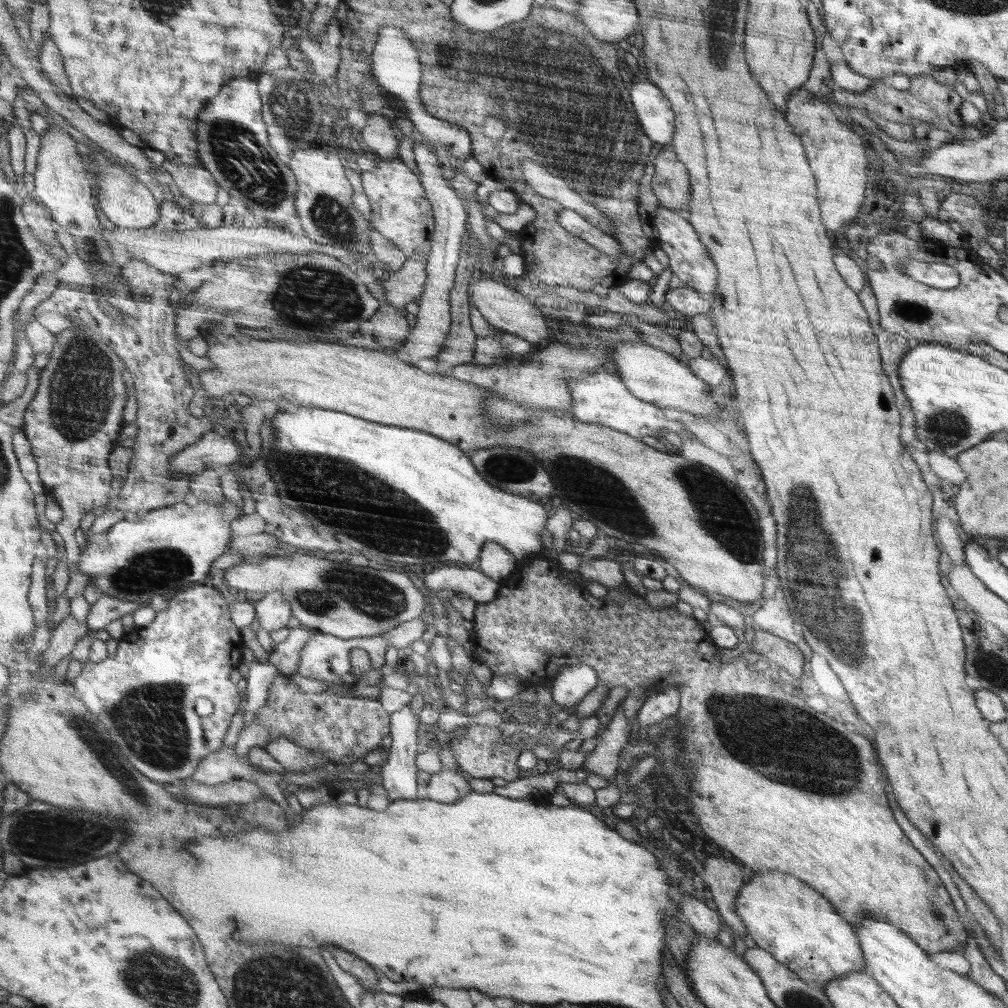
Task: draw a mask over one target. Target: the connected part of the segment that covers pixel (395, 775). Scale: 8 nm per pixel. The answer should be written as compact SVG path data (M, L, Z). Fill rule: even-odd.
M409 704L392 713L391 736L393 742L390 747L390 756L380 770L383 778L382 784L388 792L388 798L391 802L416 800L421 797L422 789L416 783L418 782L418 767L415 763L420 753L417 746L418 725L420 725L419 716Z

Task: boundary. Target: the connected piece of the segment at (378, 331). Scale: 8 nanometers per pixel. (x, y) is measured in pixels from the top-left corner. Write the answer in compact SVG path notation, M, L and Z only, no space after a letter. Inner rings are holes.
M383 304L369 320L374 326L374 339L380 346L396 350L408 338L409 330L406 311Z

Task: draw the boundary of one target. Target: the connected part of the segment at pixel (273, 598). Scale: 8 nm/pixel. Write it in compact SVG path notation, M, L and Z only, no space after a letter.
M268 592L262 600L255 602L254 605L256 620L255 626L260 625L268 632L286 627L288 620L290 620L290 616L292 616L292 611L290 611L289 604L282 592Z

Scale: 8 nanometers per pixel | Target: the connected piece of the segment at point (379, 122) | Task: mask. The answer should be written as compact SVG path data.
M374 114L368 118L366 127L356 135L356 142L380 160L398 159L398 141L390 122L383 116Z

